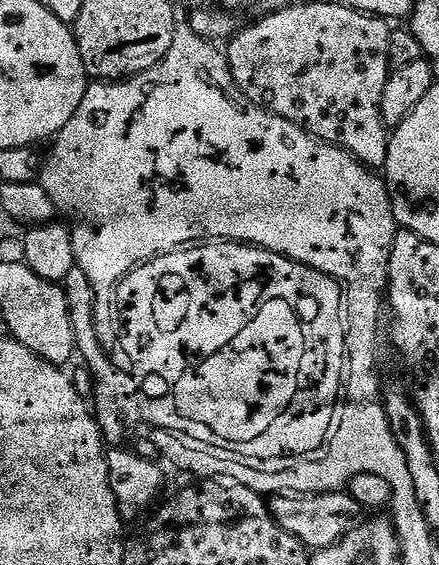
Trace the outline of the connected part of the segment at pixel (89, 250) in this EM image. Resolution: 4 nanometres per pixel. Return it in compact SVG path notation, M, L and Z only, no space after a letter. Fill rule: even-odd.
M190 29L176 30L169 53L148 71L122 81L92 82L77 113L69 117L69 125L59 131L50 147L51 156L46 156L41 182L45 193L53 197L56 212L71 215L70 222L74 224L77 266L61 286L71 306L75 346L95 381L93 414L108 444L122 444L119 442L127 435L127 419L132 419L135 423L160 427L163 430L157 435L160 456L195 475L191 477L222 477L270 497L284 493L323 495L326 491L344 490L358 474L376 474L385 477L392 486L398 518L404 519L407 511L421 510L421 505L415 507L417 489L413 489L411 466L395 439L387 416L385 391L379 388L379 375L375 372L379 314L385 311L387 266L397 224L386 182L380 176L378 179L372 168L354 159L342 147L324 143L293 121L249 101L235 84L224 48ZM251 159L256 167L251 167ZM247 209L259 214L255 219L257 224L247 223ZM341 295L347 295L347 315L341 309ZM98 338L111 339L107 347L112 360Z

